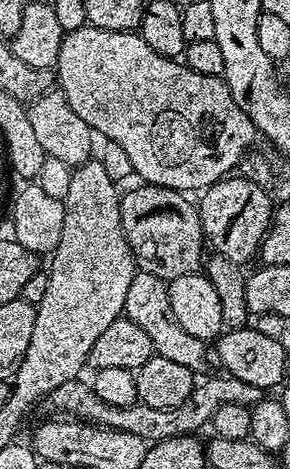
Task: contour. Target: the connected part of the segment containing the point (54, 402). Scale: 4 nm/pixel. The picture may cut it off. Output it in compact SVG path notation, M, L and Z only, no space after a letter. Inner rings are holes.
M229 375L222 377L210 377L207 381L199 380L194 386L192 395L180 407L148 407L141 403L135 403L128 407L112 407L112 403L104 403L100 395L89 384L86 385L82 379L75 379L56 387L48 398L48 404L55 409L55 414L69 415L74 419L81 419L87 425L102 425L105 429L119 429L128 431L128 435L136 435L144 439L147 443L163 441L164 439L176 439L177 437L188 437L197 434L197 429L202 429L211 424L220 411L228 403L245 405L247 407L254 405L257 401L262 400L263 390L257 389L252 383L244 383L240 379Z

